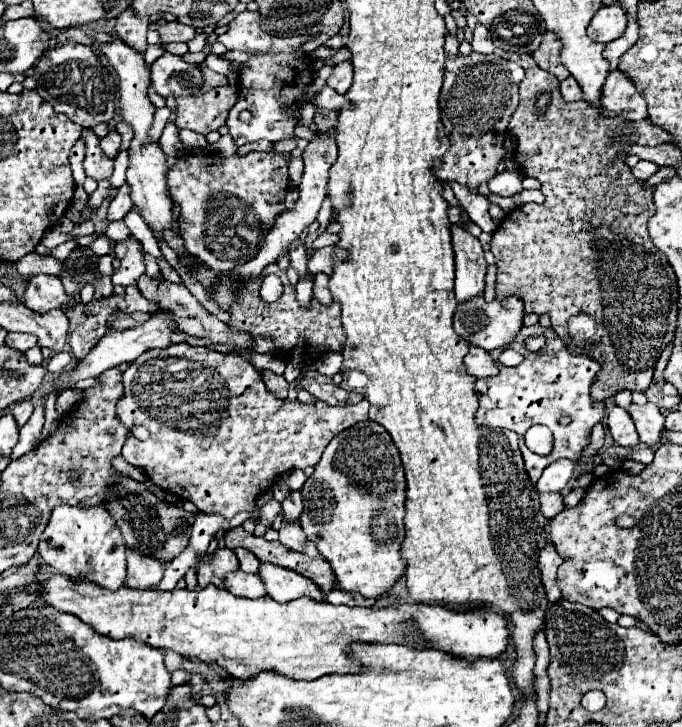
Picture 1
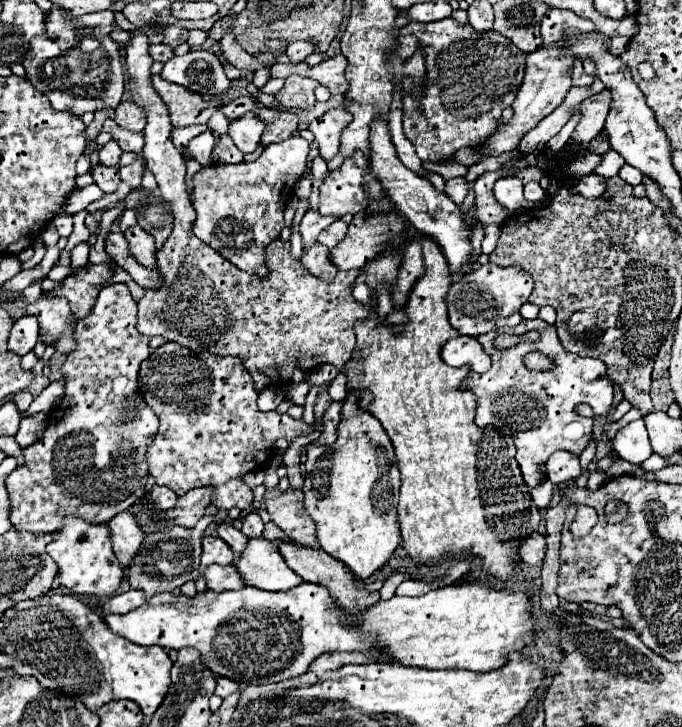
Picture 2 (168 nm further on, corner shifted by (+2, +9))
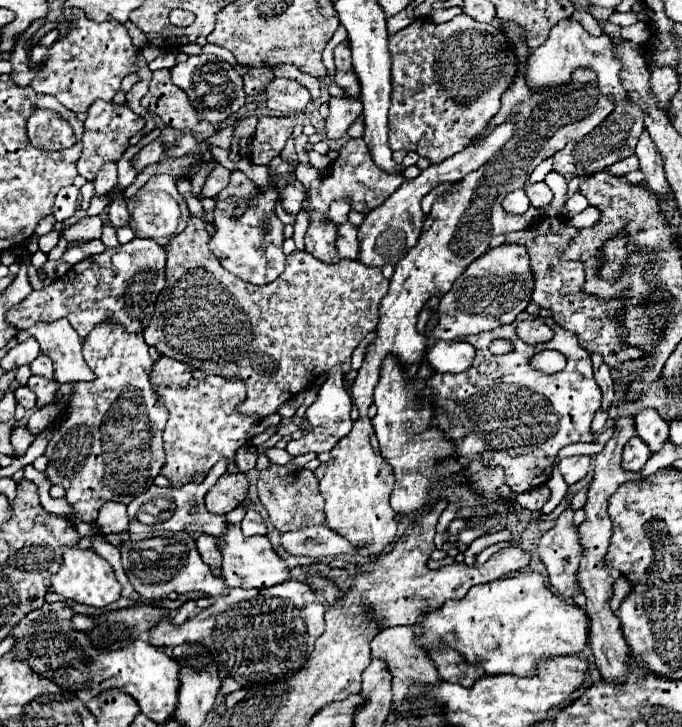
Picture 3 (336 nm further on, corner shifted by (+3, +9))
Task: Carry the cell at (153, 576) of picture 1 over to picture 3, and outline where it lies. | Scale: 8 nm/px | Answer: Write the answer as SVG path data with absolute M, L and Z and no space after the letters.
M107 502L101 512L99 512L99 518L97 518L97 528L101 534L105 536L121 536L125 542L129 538L129 516L127 516L127 506L125 504L119 504L119 502Z

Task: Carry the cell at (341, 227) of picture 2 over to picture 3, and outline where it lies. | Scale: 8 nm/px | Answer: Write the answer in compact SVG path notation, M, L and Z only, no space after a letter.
M345 222L337 226L337 242L335 248L339 252L341 258L349 258L355 260L357 258L357 250L359 250L359 242L357 242L357 226Z

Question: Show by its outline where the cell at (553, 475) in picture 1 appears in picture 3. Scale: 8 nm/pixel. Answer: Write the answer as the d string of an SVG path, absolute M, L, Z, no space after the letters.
M573 456L573 458L563 458L557 468L563 474L565 482L571 486L577 480L581 480L589 472L589 456Z

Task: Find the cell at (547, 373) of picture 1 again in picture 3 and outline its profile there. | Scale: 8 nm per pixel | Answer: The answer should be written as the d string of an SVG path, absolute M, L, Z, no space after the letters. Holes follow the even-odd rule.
M523 312L509 326L465 336L465 340L477 350L473 366L477 368L483 360L495 360L497 370L493 374L435 374L429 378L429 386L425 388L425 394L433 394L437 400L433 424L455 442L455 456L459 462L467 466L471 458L483 454L487 466L501 466L505 470L505 484L517 494L547 484L553 462L563 446L573 442L593 442L589 426L595 418L595 412L601 408L603 398L601 388L593 380L591 356L577 344L575 334L553 322L549 324L553 338L549 342L529 346L515 332L521 320L533 320L533 316ZM493 338L507 338L515 342L515 350L505 356L493 356L489 352L489 342ZM541 350L559 350L565 354L567 366L561 372L549 376L535 372L527 362L531 354Z

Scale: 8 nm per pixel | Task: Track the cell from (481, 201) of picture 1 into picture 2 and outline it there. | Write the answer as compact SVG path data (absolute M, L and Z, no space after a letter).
M452 178L446 182L446 188L444 188L444 194L456 202L458 206L462 204L462 200L466 198L466 192L468 192L468 184L464 178Z

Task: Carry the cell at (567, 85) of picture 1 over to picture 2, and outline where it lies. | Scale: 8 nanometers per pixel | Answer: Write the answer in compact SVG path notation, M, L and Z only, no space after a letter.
M576 62L574 70L572 70L572 82L574 82L574 86L592 86L594 76L590 76L590 74L584 72L582 62Z

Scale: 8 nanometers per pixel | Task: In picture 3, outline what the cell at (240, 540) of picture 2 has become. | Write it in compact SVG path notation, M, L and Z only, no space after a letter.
M217 462L215 468L207 474L207 478L201 482L201 484L187 484L185 488L161 488L161 486L151 486L145 494L141 494L139 498L135 498L127 510L129 510L129 530L135 534L135 532L151 532L151 530L187 530L187 532L205 532L205 534L211 534L215 538L223 536L225 530L227 530L227 520L223 514L211 514L211 512L205 512L201 516L195 514L193 506L197 504L197 500L203 500L205 492L217 482L219 476L223 476L227 472L227 466L225 462Z

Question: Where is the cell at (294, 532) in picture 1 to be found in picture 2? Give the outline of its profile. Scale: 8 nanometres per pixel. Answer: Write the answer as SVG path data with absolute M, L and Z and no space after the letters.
M280 488L266 490L264 502L266 502L266 510L270 514L270 520L276 526L280 526L290 540L294 540L302 546L318 548L316 524L306 514L302 488L288 488L286 492L282 492Z

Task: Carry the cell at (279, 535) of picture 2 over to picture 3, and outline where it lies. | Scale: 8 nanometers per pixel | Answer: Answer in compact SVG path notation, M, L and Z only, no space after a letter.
M325 524L281 534L281 548L291 556L309 556L309 558L357 552L357 546L337 536Z

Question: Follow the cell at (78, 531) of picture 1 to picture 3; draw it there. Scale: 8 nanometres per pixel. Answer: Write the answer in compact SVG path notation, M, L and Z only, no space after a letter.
M69 546L63 550L63 562L65 564L51 578L51 588L63 598L69 598L79 604L93 606L93 608L105 608L121 596L121 584L117 582L111 564L105 558L101 558L95 550Z

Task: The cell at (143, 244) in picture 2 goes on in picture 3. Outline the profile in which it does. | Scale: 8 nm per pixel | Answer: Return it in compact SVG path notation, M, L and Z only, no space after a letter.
M133 238L123 246L85 258L43 290L31 292L21 304L7 312L7 322L19 330L25 330L39 320L53 322L57 318L67 318L79 336L87 336L99 320L113 318L113 322L123 324L129 332L143 332L153 316L153 306L163 286L165 250L155 240Z

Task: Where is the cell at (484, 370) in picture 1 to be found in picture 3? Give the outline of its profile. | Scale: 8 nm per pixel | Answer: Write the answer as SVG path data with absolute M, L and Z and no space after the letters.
M437 340L427 354L427 362L435 372L465 372L473 358L473 346L463 340Z

